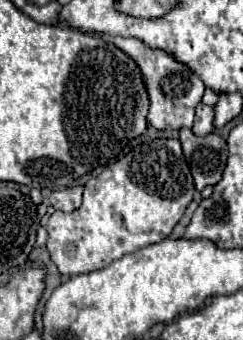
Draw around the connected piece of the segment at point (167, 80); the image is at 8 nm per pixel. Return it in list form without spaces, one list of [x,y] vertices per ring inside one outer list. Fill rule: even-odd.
[[[101,34],[101,38],[105,42],[113,42],[115,46],[119,46],[125,54],[129,54],[139,64],[145,84],[147,84],[147,94],[151,98],[151,110],[149,110],[151,126],[159,130],[181,130],[181,128],[193,126],[195,108],[203,98],[205,86],[195,74],[191,74],[187,66],[183,66],[181,62],[175,62],[175,58],[171,58],[163,50],[151,50],[143,46],[143,42],[135,38],[121,38],[121,36],[109,36],[109,34]]]

